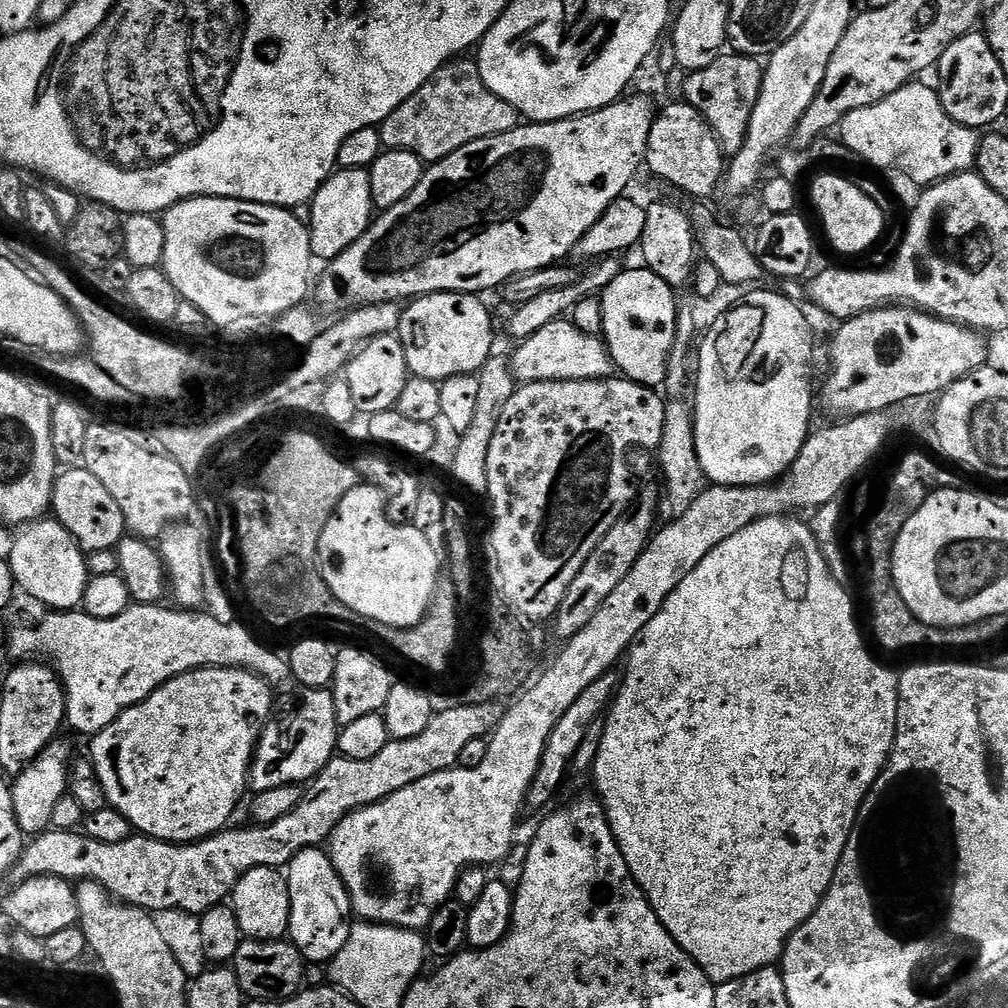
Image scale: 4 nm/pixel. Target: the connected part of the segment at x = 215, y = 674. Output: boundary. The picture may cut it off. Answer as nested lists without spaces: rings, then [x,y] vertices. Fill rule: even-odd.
[[[196,668],[193,672],[187,672],[166,681],[161,688],[151,692],[145,700],[138,702],[133,708],[128,708],[114,723],[106,726],[106,730],[91,737],[90,759],[96,768],[107,803],[117,808],[132,823],[137,833],[151,836],[153,840],[167,840],[169,844],[190,844],[206,836],[216,835],[229,823],[227,820],[231,818],[232,811],[240,804],[240,795],[243,794],[244,788],[246,792],[249,787],[250,769],[256,746],[260,742],[260,733],[264,731],[264,725],[268,723],[274,707],[272,692],[274,692],[273,685],[267,684],[262,677],[247,672],[244,668]]]

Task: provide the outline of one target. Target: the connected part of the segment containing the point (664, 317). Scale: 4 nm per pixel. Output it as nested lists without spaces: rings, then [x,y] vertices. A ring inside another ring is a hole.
[[[637,266],[622,270],[603,290],[600,305],[604,315],[602,339],[608,347],[615,371],[625,380],[645,384],[647,388],[663,385],[668,373],[668,355],[676,337],[677,293],[658,274]]]

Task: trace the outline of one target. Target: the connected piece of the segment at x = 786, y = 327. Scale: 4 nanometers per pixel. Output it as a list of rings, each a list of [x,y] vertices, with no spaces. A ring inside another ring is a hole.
[[[780,290],[775,292],[752,292],[741,304],[736,304],[725,316],[720,316],[712,324],[708,333],[703,333],[698,344],[698,367],[694,372],[694,442],[698,450],[698,462],[702,466],[705,477],[713,485],[722,486],[754,486],[770,484],[779,480],[798,458],[802,446],[807,442],[812,424],[812,400],[814,404],[814,388],[812,392],[812,328],[804,317],[801,305],[791,300]]]

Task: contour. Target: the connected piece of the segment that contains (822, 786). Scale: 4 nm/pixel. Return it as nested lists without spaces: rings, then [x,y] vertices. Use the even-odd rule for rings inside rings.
[[[791,515],[771,516],[756,520],[746,530],[738,530],[738,534],[730,534],[726,542],[718,542],[678,586],[662,602],[662,610],[642,626],[642,630],[636,635],[636,643],[628,649],[626,653],[626,664],[628,660],[628,669],[618,684],[618,691],[615,700],[612,701],[607,713],[605,722],[605,732],[602,734],[601,746],[598,748],[598,754],[595,764],[590,771],[591,778],[596,779],[596,792],[601,804],[604,805],[604,812],[608,815],[608,825],[612,828],[614,838],[622,850],[622,858],[626,858],[626,866],[630,870],[632,877],[638,882],[638,886],[646,894],[654,914],[658,914],[658,922],[666,926],[670,938],[698,962],[698,966],[707,976],[712,979],[713,984],[725,984],[734,978],[742,978],[746,974],[754,974],[754,970],[771,968],[783,957],[784,948],[788,945],[788,940],[803,924],[814,914],[814,910],[822,902],[830,882],[834,878],[834,870],[838,870],[838,862],[846,850],[847,839],[850,838],[851,831],[854,829],[855,820],[858,818],[859,808],[863,805],[863,800],[867,798],[868,791],[874,786],[880,771],[883,770],[888,756],[892,752],[895,742],[896,719],[898,718],[898,692],[892,688],[893,682],[897,680],[897,673],[891,672],[888,668],[883,668],[874,657],[868,653],[868,648],[864,645],[864,636],[860,633],[860,628],[856,625],[856,612],[852,609],[852,600],[848,597],[849,589],[840,584],[830,574],[826,566],[826,558],[822,558],[822,550],[814,538],[811,527],[804,524],[800,518],[793,518]]]

